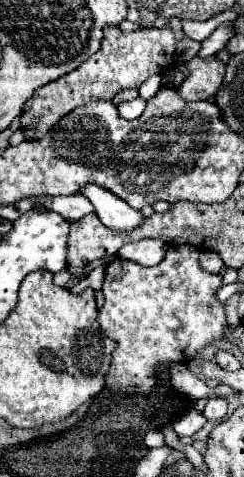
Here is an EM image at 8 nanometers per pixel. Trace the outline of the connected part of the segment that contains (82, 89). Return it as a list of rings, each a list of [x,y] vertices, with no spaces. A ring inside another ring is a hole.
[[[171,18],[163,28],[151,30],[135,30],[121,32],[118,26],[105,29],[105,42],[97,54],[83,62],[71,74],[41,86],[37,94],[25,102],[21,114],[21,128],[25,140],[41,140],[65,114],[79,106],[87,106],[95,100],[111,100],[125,88],[139,88],[149,76],[163,74],[165,70],[175,66],[175,50],[177,44],[185,38],[181,20]]]

